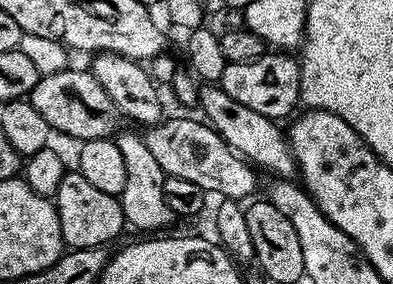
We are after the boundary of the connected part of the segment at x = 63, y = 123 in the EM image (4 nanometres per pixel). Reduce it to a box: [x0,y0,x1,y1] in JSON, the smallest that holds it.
[30,67,118,142]

